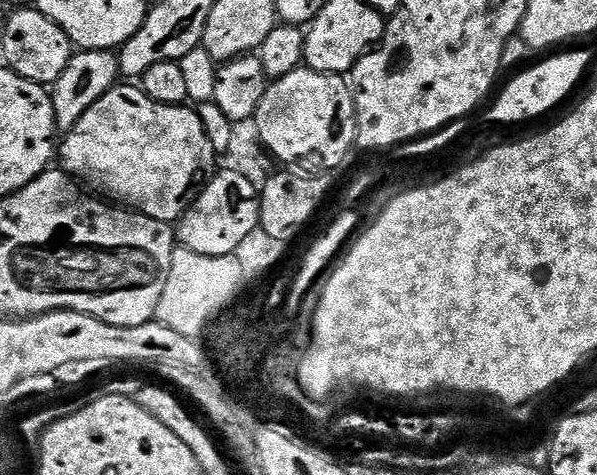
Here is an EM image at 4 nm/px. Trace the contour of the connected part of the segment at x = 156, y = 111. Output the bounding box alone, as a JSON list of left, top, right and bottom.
[60,85,216,225]

